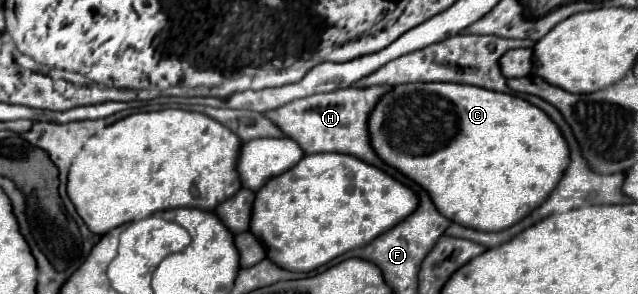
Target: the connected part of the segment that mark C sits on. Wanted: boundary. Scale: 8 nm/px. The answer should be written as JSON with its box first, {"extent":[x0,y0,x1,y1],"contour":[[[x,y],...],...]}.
{"extent":[368,82,566,232],"contour":[[[418,82],[396,86],[376,104],[368,120],[368,130],[372,148],[388,166],[394,166],[428,190],[438,210],[448,220],[474,230],[498,232],[514,226],[558,186],[558,178],[562,170],[566,170],[566,140],[538,106],[514,94],[468,84]]]}

